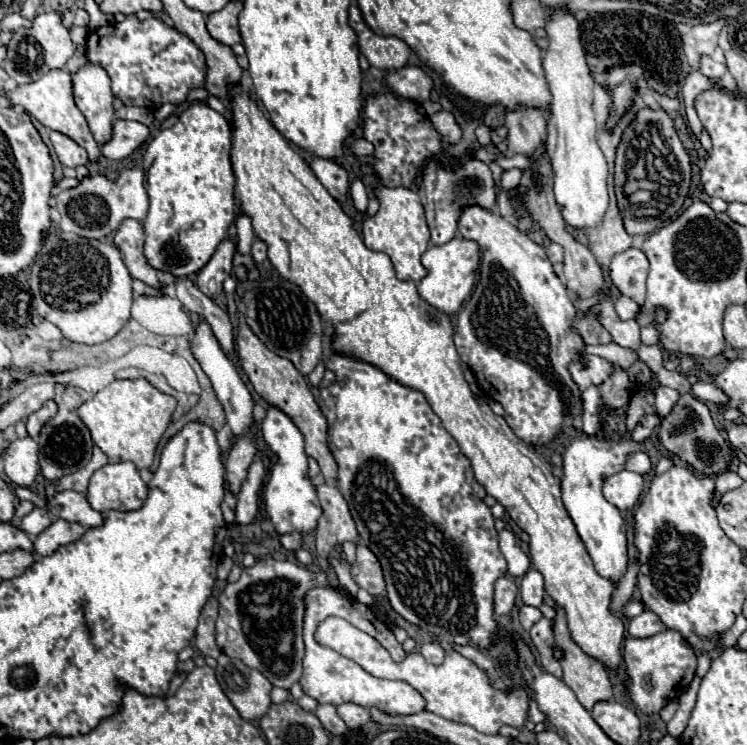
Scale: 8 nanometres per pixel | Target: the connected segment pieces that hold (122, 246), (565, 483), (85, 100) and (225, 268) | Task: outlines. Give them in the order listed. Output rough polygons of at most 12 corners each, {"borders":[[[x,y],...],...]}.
{"borders":[[[123,220],[113,240],[129,274],[161,288],[143,256],[143,224]],[[579,432],[563,452],[565,508],[599,576],[627,570],[605,478],[643,444]],[[107,72],[73,74],[75,104],[97,144],[111,140],[113,92]],[[225,238],[197,286],[205,296],[219,296],[231,276],[237,242]]]}

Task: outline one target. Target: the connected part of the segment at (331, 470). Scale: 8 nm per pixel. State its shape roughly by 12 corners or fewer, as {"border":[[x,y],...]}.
{"border":[[247,324],[235,346],[255,392],[287,414],[305,454],[337,478],[327,420],[291,360]]}

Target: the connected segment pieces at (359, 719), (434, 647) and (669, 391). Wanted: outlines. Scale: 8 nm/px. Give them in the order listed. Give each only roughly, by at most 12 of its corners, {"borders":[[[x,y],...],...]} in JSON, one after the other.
{"borders":[[[341,704],[337,712],[349,728],[359,728],[371,718],[357,704]],[[437,642],[421,646],[421,654],[431,664],[443,662],[443,648]],[[655,388],[655,406],[661,416],[673,410],[679,394],[673,388]]]}

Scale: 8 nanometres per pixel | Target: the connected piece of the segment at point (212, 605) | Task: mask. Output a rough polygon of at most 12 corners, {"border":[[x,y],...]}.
{"border":[[215,598],[203,606],[195,646],[201,654],[219,658],[215,644],[217,608]]}

